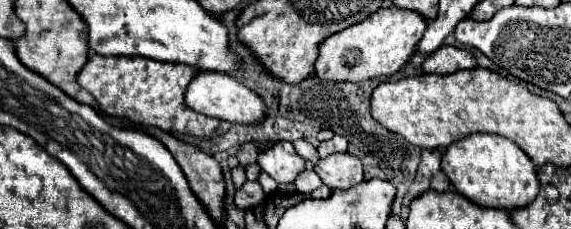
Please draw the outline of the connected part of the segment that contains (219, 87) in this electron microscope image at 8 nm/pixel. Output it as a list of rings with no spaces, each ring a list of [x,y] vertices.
[[[223,72],[197,74],[185,92],[185,102],[195,112],[201,112],[205,116],[213,116],[213,118],[219,118],[221,122],[231,122],[231,124],[243,124],[243,126],[261,124],[267,116],[267,106],[263,98]]]

